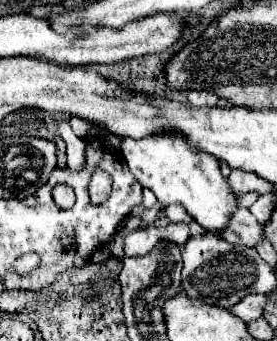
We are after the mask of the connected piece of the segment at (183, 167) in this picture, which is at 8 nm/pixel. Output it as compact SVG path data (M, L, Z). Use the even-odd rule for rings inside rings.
M175 133L149 135L145 139L127 137L123 139L121 153L135 179L155 193L161 207L179 203L205 231L219 233L227 229L227 223L237 209L237 195L221 175L219 161L215 161L215 157L193 151L185 143L185 137L177 137Z

